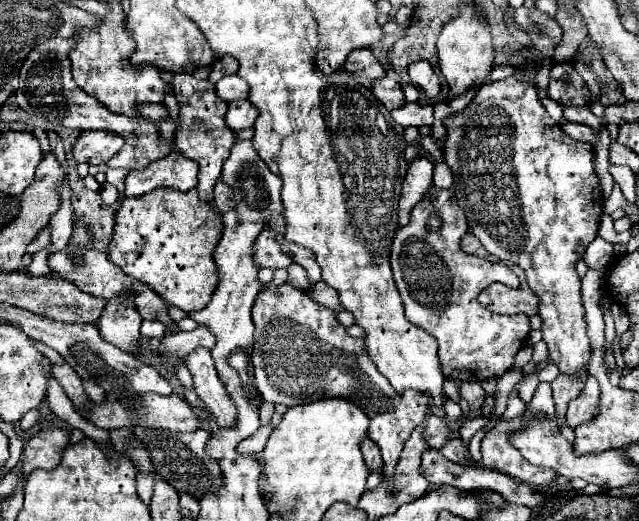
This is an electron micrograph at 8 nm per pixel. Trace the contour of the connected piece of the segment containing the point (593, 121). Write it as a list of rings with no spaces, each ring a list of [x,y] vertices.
[[[581,106],[581,108],[565,108],[565,118],[571,120],[571,122],[579,122],[579,124],[585,124],[589,128],[595,130],[595,134],[601,132],[601,120],[587,108],[587,106]]]

